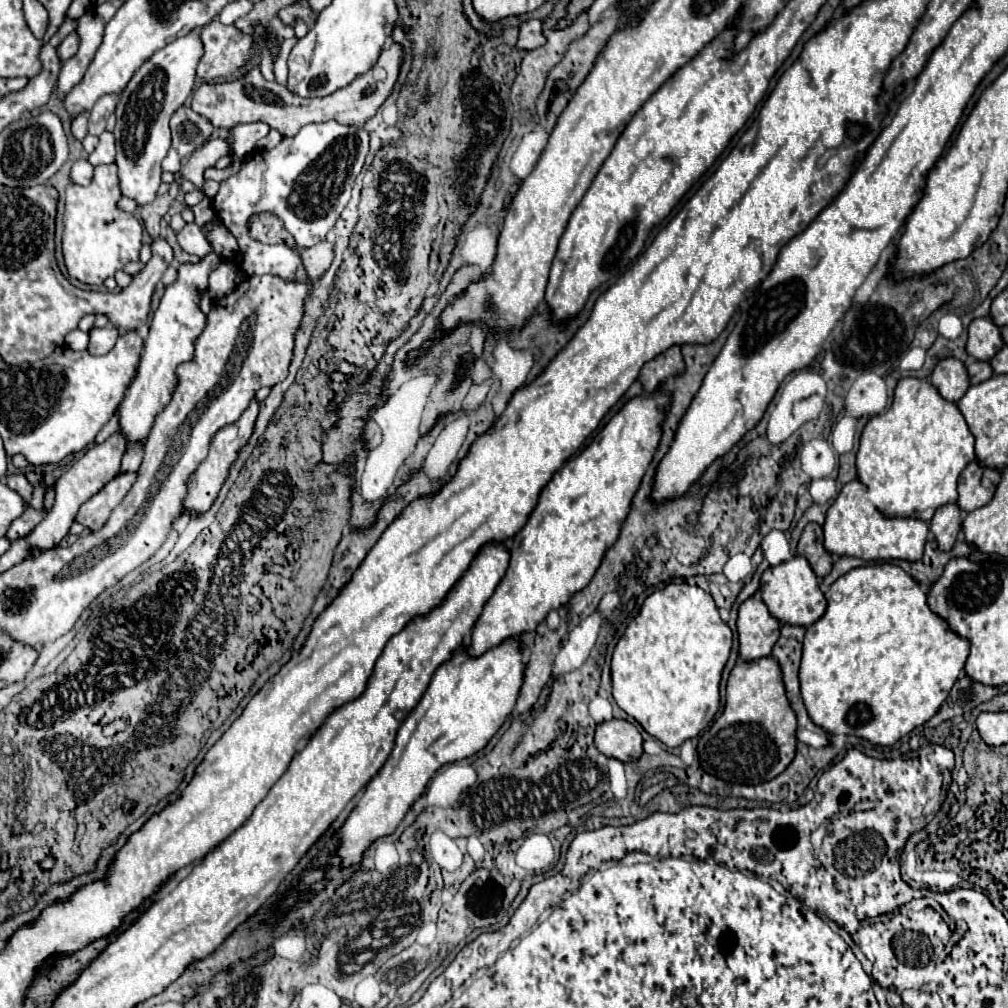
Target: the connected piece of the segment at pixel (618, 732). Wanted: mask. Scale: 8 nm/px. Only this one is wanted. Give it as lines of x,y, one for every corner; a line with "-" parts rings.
607,720
595,728
595,746
609,758
621,762
637,762
643,754
643,738
627,720

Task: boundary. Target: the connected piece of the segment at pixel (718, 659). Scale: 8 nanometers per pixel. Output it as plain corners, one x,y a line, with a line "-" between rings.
667,584
649,594
639,614
627,624
611,658
613,698
617,706
635,718
647,734
669,748
703,732
719,710
719,682
733,644
731,628
719,618
717,606
705,590
695,584

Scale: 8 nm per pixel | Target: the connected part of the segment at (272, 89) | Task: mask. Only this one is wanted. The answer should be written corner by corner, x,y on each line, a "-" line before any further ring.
391,44
381,52
377,64
367,74
359,76
355,82
351,82
343,90
337,90
335,94
329,94
325,98
301,98
277,82
267,82
261,76
259,68
253,68
247,76
235,82
199,86
193,92
191,110
207,118
215,128
233,128
237,124
261,120
261,122
267,122
271,128
279,130
281,136
295,136
305,124
311,124
311,122
319,124
319,122
335,120
345,126
359,126
359,124
365,124
369,118
373,118
377,108
391,94
399,74
401,58
403,58
401,46

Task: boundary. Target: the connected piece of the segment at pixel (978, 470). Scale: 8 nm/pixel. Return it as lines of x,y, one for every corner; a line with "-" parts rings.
971,462
959,476
957,506
963,512
971,512
991,502
995,494
995,482
999,482
999,474
999,470
987,470
977,462

